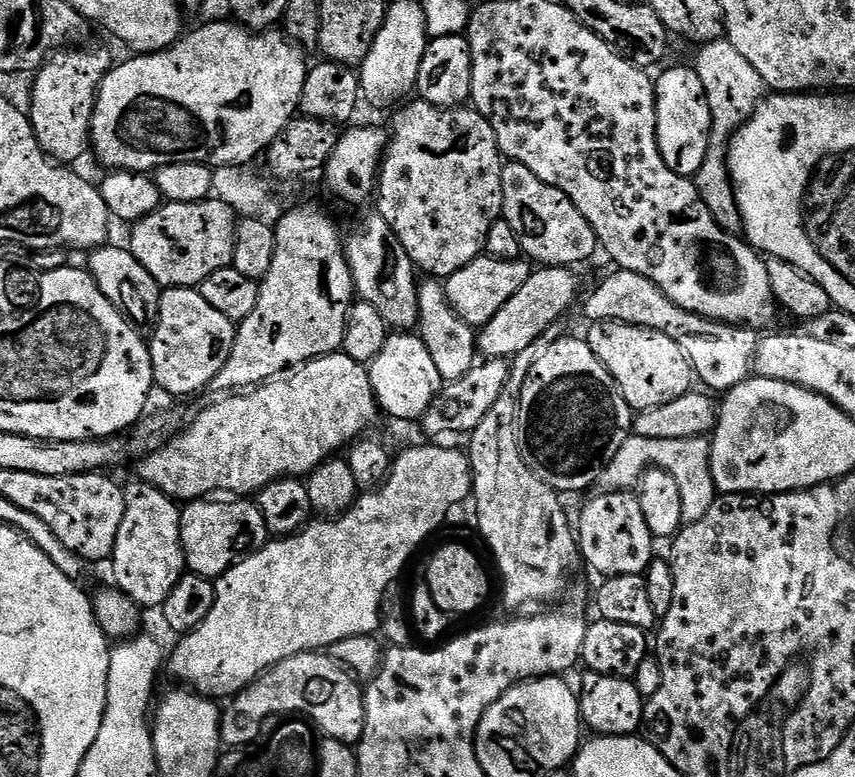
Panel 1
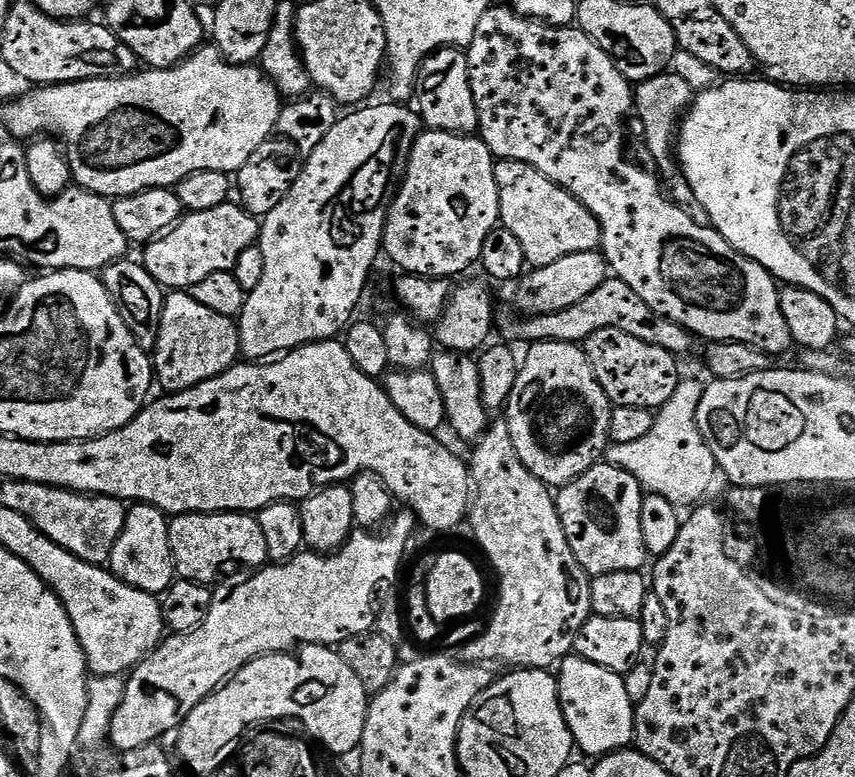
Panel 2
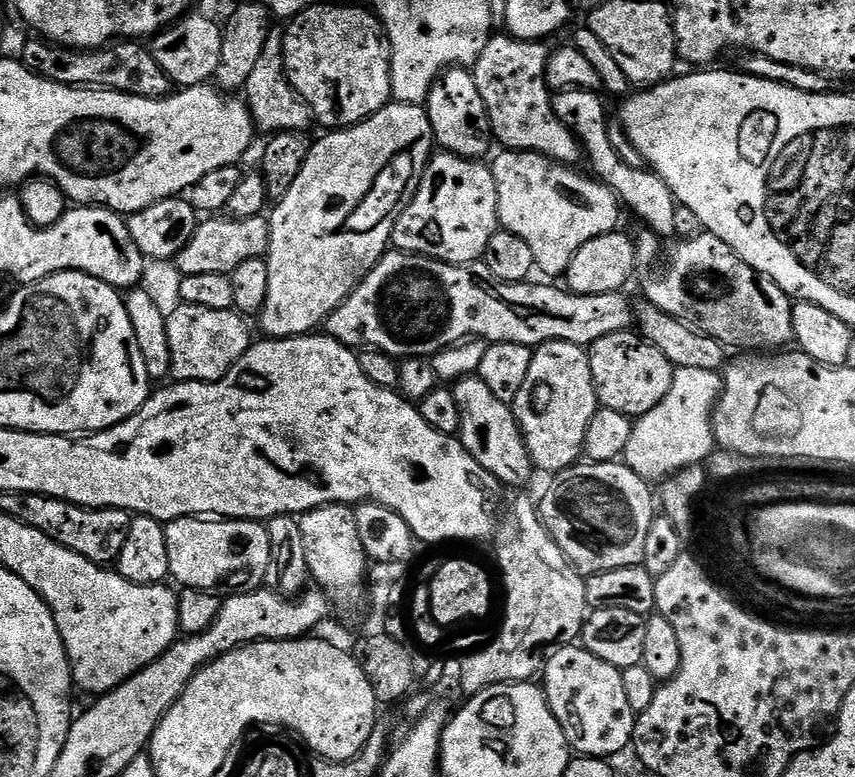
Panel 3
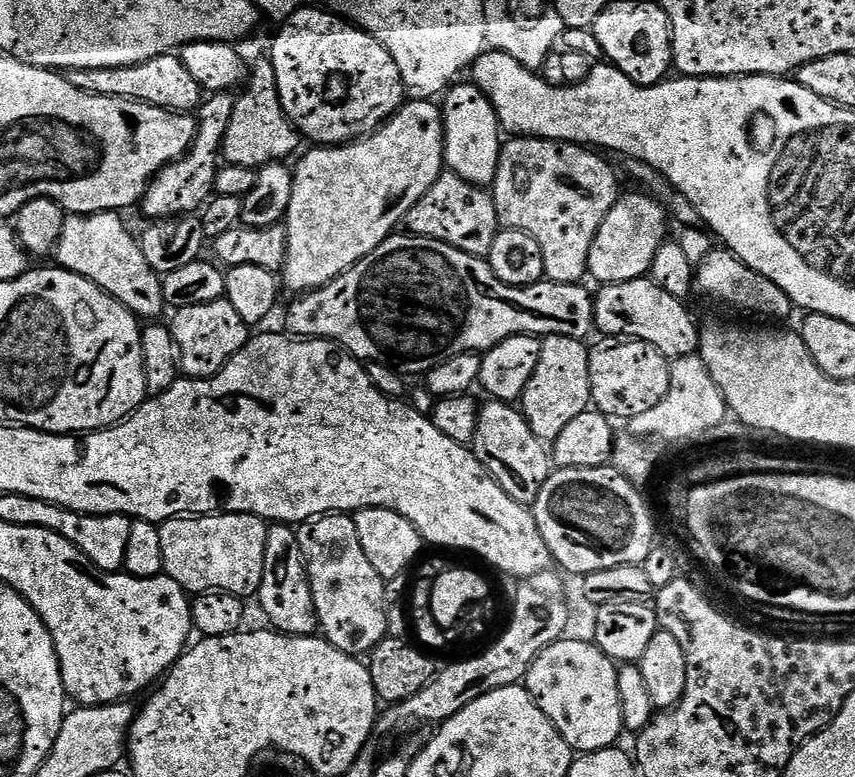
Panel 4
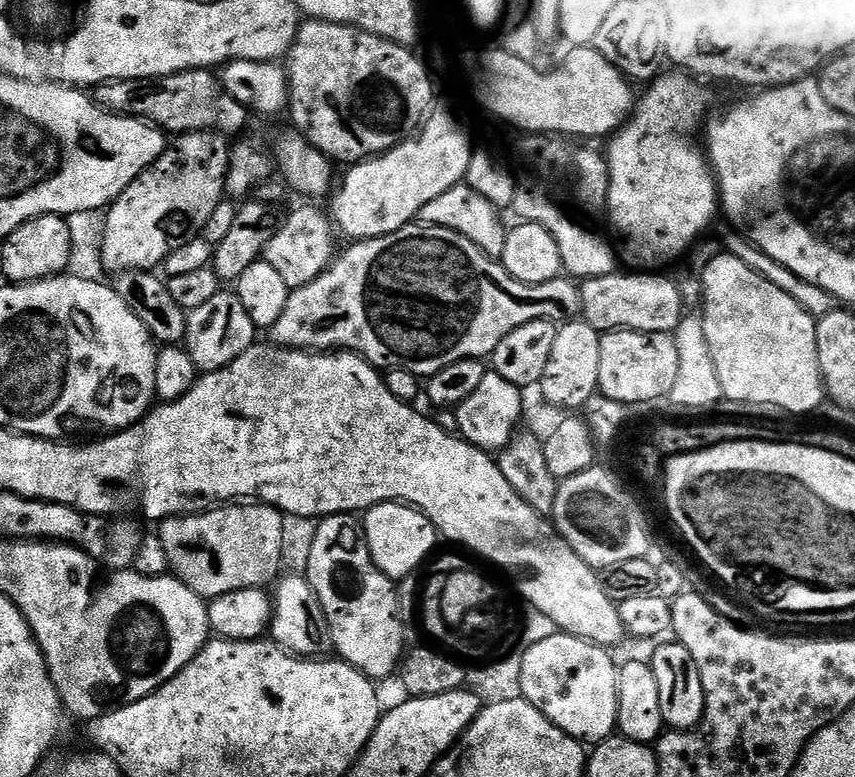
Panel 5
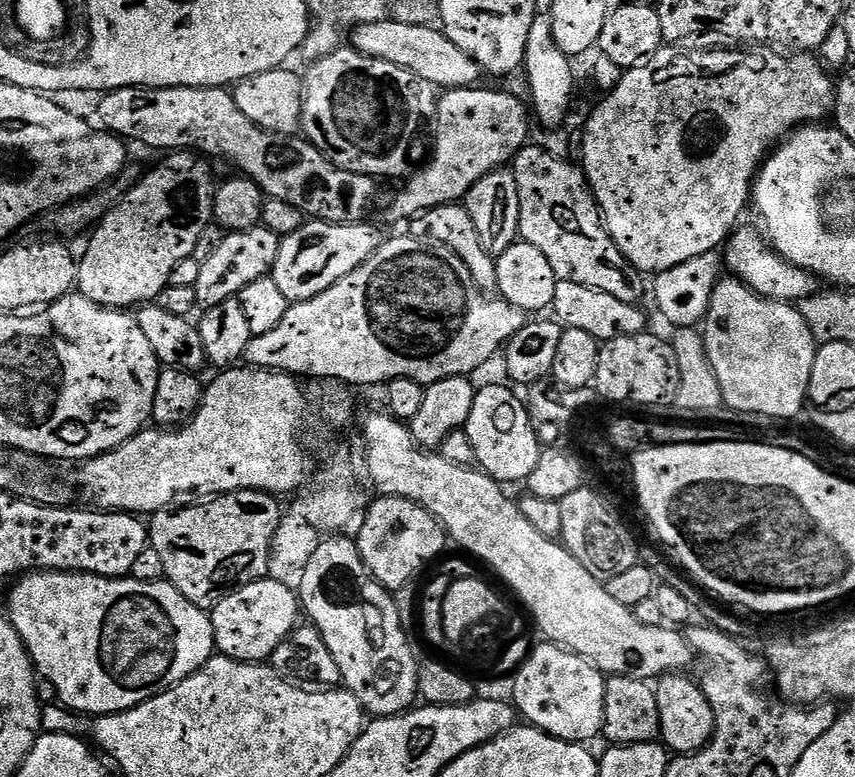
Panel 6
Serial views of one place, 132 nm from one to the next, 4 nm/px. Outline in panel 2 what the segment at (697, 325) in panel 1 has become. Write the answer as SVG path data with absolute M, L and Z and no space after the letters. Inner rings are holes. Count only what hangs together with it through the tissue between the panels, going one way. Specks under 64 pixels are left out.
M610 278L590 298L582 298L574 306L570 306L561 312L546 314L545 316L530 316L519 318L520 320L511 320L510 317L501 315L498 320L498 328L508 336L513 336L516 340L528 340L527 342L539 342L542 340L557 340L567 344L580 344L590 338L598 330L607 328L617 328L634 338L642 338L642 342L650 342L654 346L662 346L670 355L683 358L695 350L698 345L697 337L693 336L678 322L670 322L670 318L662 318L662 314L654 314L626 282Z

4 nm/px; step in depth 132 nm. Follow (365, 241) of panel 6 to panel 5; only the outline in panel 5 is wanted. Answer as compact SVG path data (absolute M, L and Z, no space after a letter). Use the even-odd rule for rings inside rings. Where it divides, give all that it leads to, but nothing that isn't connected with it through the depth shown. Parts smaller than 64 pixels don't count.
M300 208L289 214L288 221L285 224L283 221L277 227L274 238L270 238L270 242L264 247L263 259L267 260L270 266L274 266L274 270L278 270L279 277L282 282L286 282L290 290L314 282L314 278L321 276L337 255L338 247L336 248L332 241L333 229L329 221L326 218L325 220L312 208Z

